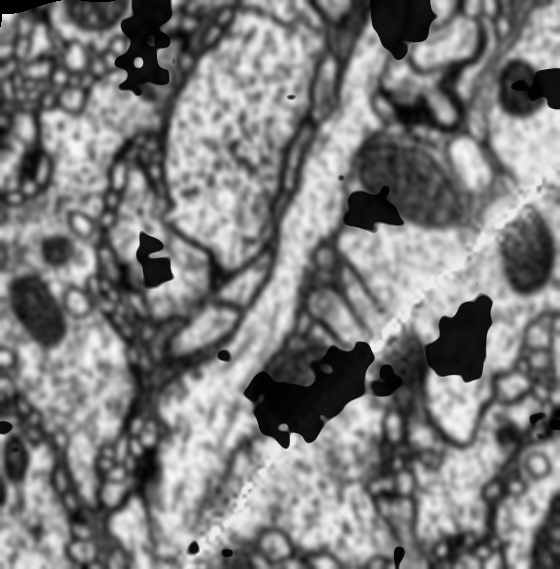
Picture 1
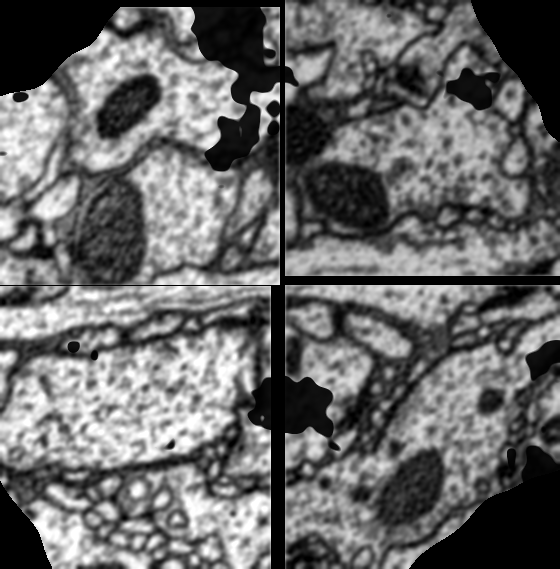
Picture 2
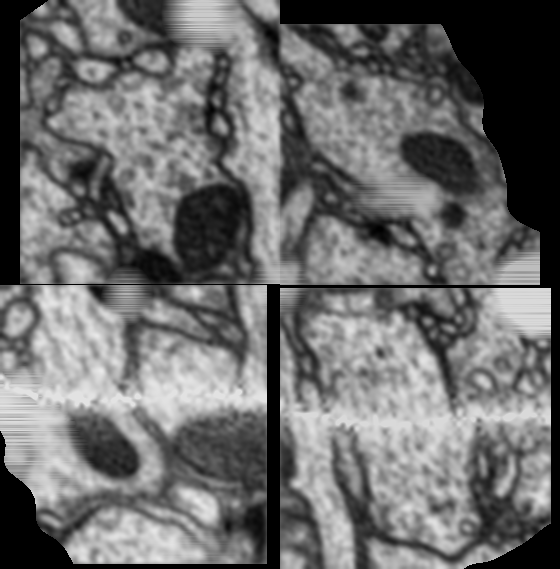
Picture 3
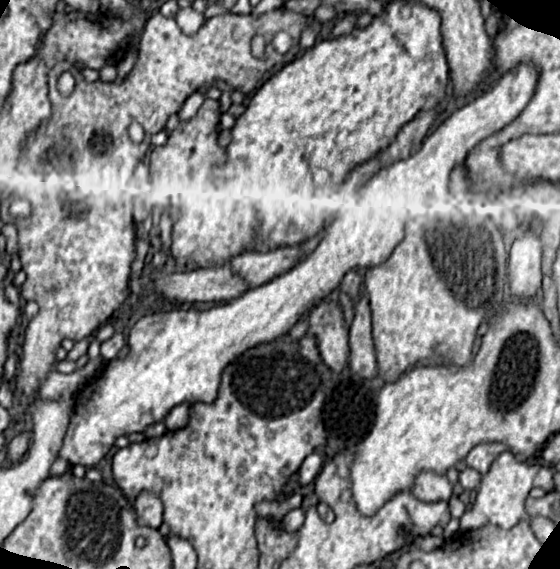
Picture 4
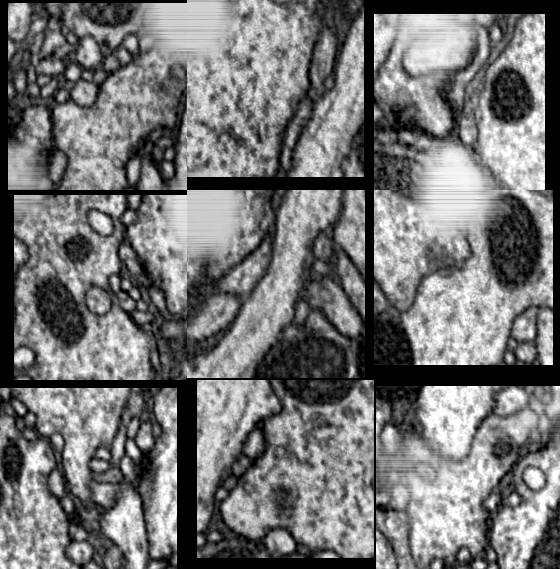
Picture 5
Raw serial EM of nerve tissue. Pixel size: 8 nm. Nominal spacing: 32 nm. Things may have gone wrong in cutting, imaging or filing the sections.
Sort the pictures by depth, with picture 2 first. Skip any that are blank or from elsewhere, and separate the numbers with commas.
2, 3, 4, 1, 5

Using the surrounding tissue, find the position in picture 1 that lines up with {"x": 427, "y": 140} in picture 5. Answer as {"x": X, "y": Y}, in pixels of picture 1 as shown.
{"x": 435, "y": 134}

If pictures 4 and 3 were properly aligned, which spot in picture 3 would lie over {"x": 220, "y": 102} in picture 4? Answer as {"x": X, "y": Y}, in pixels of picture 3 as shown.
{"x": 447, "y": 320}

